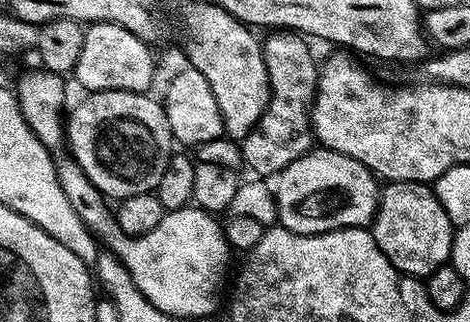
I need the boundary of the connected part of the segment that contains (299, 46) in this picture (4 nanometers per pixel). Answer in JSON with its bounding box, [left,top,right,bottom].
[240,31,319,177]

